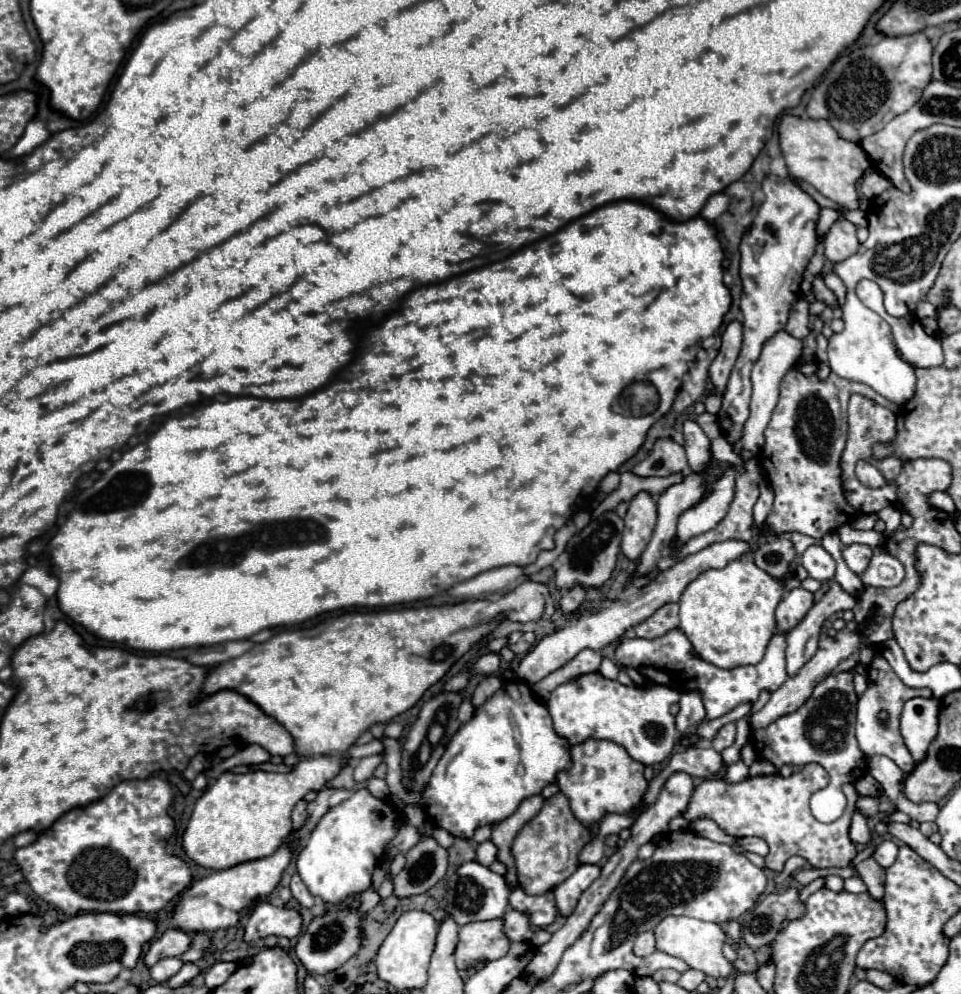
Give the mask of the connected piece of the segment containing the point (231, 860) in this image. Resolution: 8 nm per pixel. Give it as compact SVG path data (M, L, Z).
M343 756L310 757L289 774L249 772L221 774L197 800L183 834L183 848L191 860L203 868L223 870L235 864L271 856L291 832L293 806L309 792L322 790L339 768L347 764Z

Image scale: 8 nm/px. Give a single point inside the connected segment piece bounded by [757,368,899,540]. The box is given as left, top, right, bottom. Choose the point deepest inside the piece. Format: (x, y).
(804, 441)

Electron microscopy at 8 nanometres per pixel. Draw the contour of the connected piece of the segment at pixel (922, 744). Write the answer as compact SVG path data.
M913 698L905 704L901 714L901 736L909 748L915 764L923 762L931 742L939 730L939 700Z

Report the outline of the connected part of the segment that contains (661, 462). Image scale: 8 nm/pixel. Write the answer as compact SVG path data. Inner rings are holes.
M657 440L651 454L639 462L631 472L637 476L669 476L669 474L677 474L681 470L687 468L687 456L685 456L685 448L675 444L673 440Z

